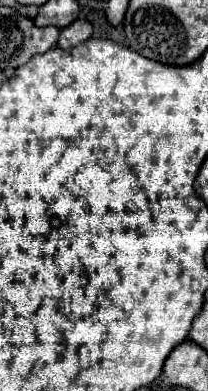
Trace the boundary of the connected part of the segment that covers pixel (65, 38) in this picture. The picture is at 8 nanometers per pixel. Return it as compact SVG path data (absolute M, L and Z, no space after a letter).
M77 19L75 23L71 23L69 27L61 29L59 33L59 41L57 41L57 47L61 49L69 49L69 47L75 47L83 41L87 41L91 37L91 23L89 21L83 21L83 19Z

